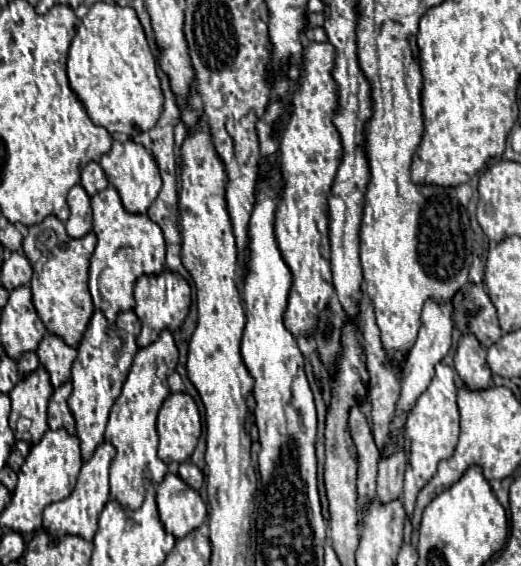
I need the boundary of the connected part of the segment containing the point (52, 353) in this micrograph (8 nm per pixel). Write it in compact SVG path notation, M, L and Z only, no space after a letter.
M46 333L36 355L40 359L40 365L50 373L50 381L54 387L70 379L70 367L76 359L76 349L66 345L64 339L54 333Z

